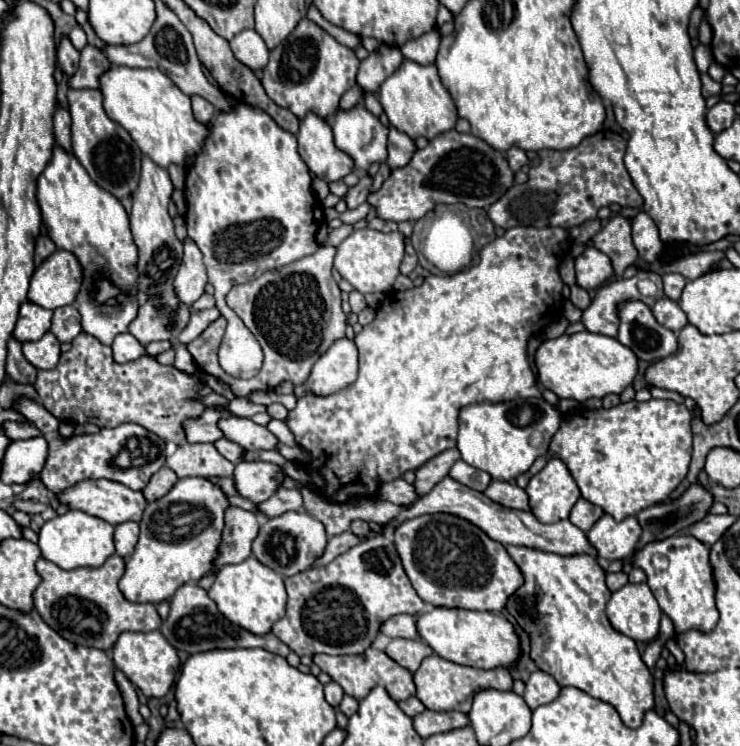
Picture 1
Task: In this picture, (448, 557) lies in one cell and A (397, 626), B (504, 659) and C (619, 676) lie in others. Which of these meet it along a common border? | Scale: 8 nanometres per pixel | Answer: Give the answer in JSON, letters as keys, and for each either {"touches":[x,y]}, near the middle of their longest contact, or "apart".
{"A":"apart","B":{"touches":[464,608]},"C":{"touches":[520,573]}}

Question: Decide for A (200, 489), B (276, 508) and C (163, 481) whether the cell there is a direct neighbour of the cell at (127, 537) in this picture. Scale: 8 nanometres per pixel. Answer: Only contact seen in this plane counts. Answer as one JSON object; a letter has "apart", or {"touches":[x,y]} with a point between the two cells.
{"A":{"touches":[136,542]},"B":"apart","C":"apart"}

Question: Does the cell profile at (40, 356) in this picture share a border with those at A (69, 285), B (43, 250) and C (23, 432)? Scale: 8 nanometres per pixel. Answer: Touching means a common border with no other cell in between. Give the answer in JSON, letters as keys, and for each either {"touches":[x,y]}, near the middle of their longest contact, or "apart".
{"A":"apart","B":"apart","C":"apart"}

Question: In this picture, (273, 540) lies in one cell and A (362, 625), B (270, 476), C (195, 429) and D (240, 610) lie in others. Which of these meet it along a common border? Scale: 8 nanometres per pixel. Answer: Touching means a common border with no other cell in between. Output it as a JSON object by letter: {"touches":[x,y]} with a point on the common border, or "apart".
{"A":{"touches":[298,572]},"B":"apart","C":"apart","D":{"touches":[266,566]}}

